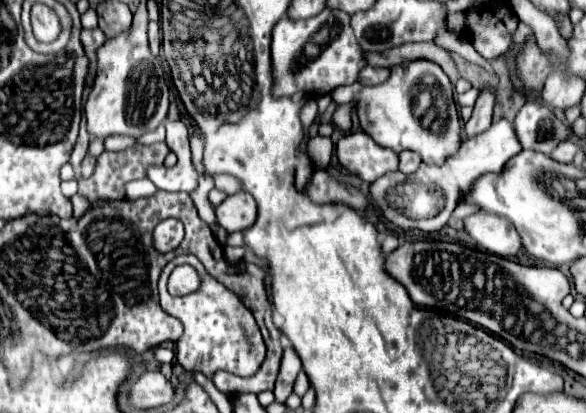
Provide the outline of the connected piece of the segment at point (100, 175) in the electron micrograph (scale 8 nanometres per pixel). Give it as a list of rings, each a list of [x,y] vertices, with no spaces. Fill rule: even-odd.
[[[162,142],[162,144],[150,144],[150,146],[142,146],[136,144],[132,148],[126,148],[122,152],[104,152],[98,158],[98,166],[96,172],[90,178],[80,178],[78,182],[78,192],[82,196],[86,196],[90,202],[104,198],[104,200],[120,200],[126,198],[124,194],[124,184],[128,180],[136,180],[136,178],[144,178],[146,176],[146,166],[148,164],[162,164],[166,154],[170,152],[170,148]]]

